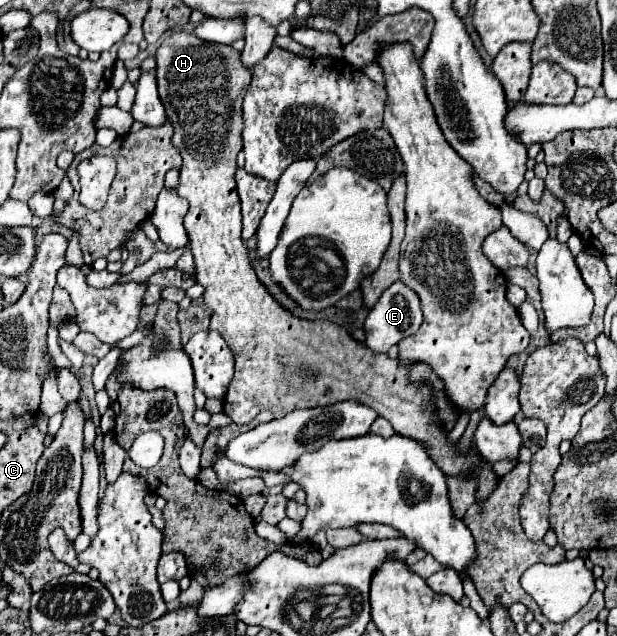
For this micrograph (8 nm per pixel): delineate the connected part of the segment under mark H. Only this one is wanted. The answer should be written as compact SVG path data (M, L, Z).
M174 30L174 32L170 32L168 40L166 40L162 46L158 46L158 50L156 50L156 64L158 64L158 66L156 66L156 78L158 78L160 100L162 100L164 108L166 108L168 120L170 120L172 126L174 126L172 142L174 142L174 146L180 150L182 158L184 158L182 168L180 168L180 186L176 188L176 192L178 192L180 198L188 200L188 204L190 204L190 210L188 210L188 214L186 214L186 218L184 218L184 228L186 228L188 238L190 238L190 252L194 254L196 282L204 286L204 296L202 296L202 298L204 298L204 304L212 310L210 330L212 330L212 332L218 332L218 334L226 340L228 348L232 350L232 354L234 354L234 358L236 358L236 372L234 372L234 378L232 378L232 382L230 382L230 386L228 386L228 392L226 392L226 396L224 396L224 414L228 414L228 416L232 418L232 422L236 422L236 424L248 424L248 422L250 422L258 412L262 412L262 410L270 410L270 412L274 414L274 418L282 418L282 416L286 416L288 412L292 412L292 410L296 410L296 408L316 408L316 406L336 404L336 402L342 402L342 400L356 400L356 402L360 402L360 404L376 410L378 416L386 418L386 420L394 426L394 432L396 432L396 434L402 434L402 436L414 438L414 440L418 440L418 442L424 442L424 444L428 446L428 450L430 450L430 456L434 456L436 466L438 466L444 474L448 474L448 476L460 476L460 474L470 474L470 476L474 476L476 482L478 482L476 504L484 504L484 502L488 500L488 496L494 492L494 486L498 484L498 474L492 470L492 464L482 458L482 454L478 452L476 446L470 446L466 452L460 452L460 450L458 450L458 442L450 442L450 440L448 440L448 430L446 430L446 428L436 420L436 416L434 416L436 410L434 410L432 386L430 386L428 382L412 382L412 380L410 380L410 370L412 370L414 364L408 364L408 366L406 366L406 364L402 364L398 358L392 360L388 354L374 354L374 352L370 352L362 342L354 340L354 338L346 332L346 328L342 328L342 326L338 326L338 324L334 324L334 322L330 322L330 320L326 320L326 318L322 318L322 320L304 320L304 318L294 316L288 308L284 308L284 306L268 292L268 288L260 282L258 274L254 272L254 266L252 266L252 262L250 262L250 258L248 258L248 256L250 256L248 246L246 246L246 242L242 240L240 198L238 198L236 182L234 182L234 172L236 172L236 168L238 168L238 166L236 166L236 156L238 156L238 152L242 150L242 98L244 98L244 94L246 94L248 86L250 86L250 70L240 64L240 54L238 54L232 46L206 42L206 40L196 38L192 32L188 34L188 32L184 32L184 30L182 30L182 32L180 32L180 30Z

